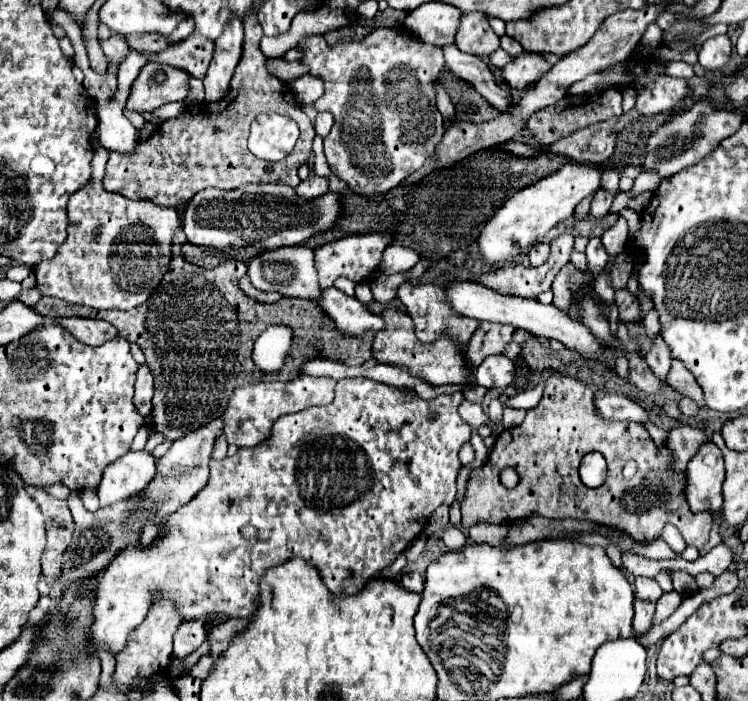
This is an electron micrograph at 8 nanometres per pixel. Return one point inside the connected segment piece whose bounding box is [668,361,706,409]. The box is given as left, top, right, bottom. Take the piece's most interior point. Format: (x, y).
(679, 379)

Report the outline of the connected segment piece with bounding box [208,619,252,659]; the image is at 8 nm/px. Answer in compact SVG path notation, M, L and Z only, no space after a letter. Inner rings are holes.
M228 619L226 623L220 623L216 625L210 633L208 633L208 641L212 643L210 647L210 655L214 659L220 657L222 651L226 651L226 647L232 643L234 635L236 633L242 633L248 625L250 625L252 619Z

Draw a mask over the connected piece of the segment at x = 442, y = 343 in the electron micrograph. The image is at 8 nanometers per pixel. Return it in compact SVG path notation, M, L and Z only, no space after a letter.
M388 309L388 311L384 311L382 319L386 321L386 329L378 331L378 335L374 337L374 359L378 363L400 367L408 375L420 377L428 385L462 383L472 373L470 367L464 361L462 351L456 347L456 343L450 337L440 339L436 343L418 343L412 319L404 311L400 311L400 309Z

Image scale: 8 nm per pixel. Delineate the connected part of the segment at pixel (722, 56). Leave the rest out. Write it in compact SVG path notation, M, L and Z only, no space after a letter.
M716 35L710 37L702 43L700 51L698 51L698 63L706 69L706 71L718 71L722 69L732 53L732 41L728 35Z

